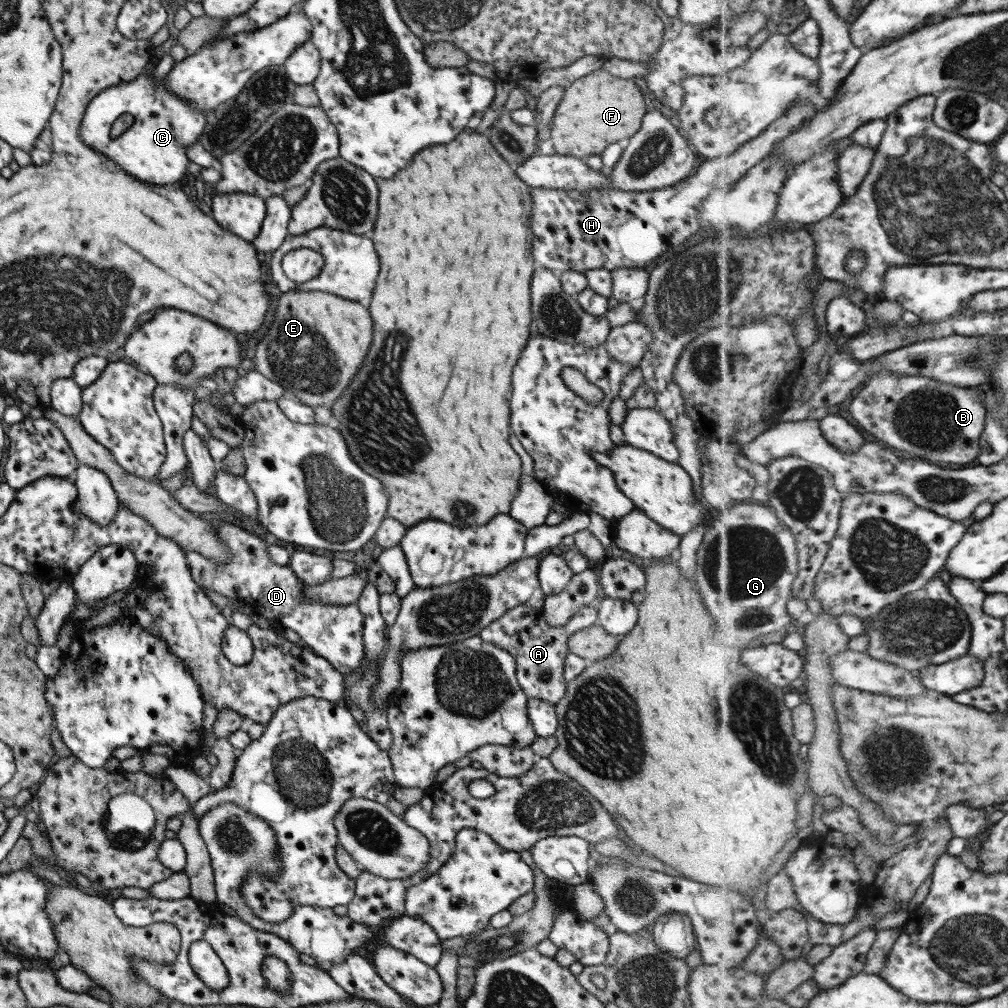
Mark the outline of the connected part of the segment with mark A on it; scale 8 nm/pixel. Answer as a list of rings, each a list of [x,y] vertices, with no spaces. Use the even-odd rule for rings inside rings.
[[[527,605],[508,608],[499,618],[492,620],[479,631],[483,642],[497,645],[510,652],[515,659],[515,676],[519,688],[528,698],[538,698],[549,703],[557,703],[563,698],[567,681],[564,678],[564,658],[568,653],[566,640],[576,630],[593,625],[597,611],[585,605],[562,626],[549,626],[541,616],[541,609],[533,610]]]

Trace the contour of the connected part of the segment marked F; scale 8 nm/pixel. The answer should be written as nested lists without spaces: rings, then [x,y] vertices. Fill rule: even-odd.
[[[601,68],[588,72],[565,88],[559,106],[550,122],[550,139],[557,154],[582,159],[599,155],[607,144],[629,138],[637,132],[641,116],[645,114],[641,92],[631,79],[621,79]]]

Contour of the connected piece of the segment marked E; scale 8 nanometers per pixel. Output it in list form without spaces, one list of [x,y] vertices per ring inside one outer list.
[[[289,291],[275,300],[273,321],[265,336],[255,345],[253,364],[255,371],[284,388],[287,394],[297,397],[303,404],[316,407],[330,406],[339,398],[343,388],[359,370],[367,346],[371,344],[371,318],[367,308],[320,291]]]

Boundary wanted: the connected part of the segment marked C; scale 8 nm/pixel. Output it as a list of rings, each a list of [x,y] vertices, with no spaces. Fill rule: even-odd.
[[[142,70],[133,80],[108,86],[96,94],[84,110],[78,136],[84,144],[98,150],[141,182],[177,186],[185,179],[190,163],[186,157],[187,145],[198,140],[208,111],[197,111],[188,100],[172,94],[164,88],[164,79],[155,84],[153,70]],[[121,114],[129,114],[133,122],[118,137],[111,139],[109,128]]]

